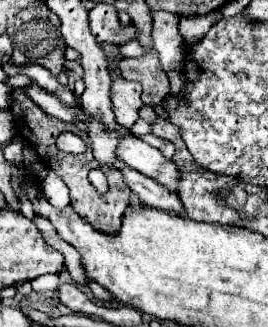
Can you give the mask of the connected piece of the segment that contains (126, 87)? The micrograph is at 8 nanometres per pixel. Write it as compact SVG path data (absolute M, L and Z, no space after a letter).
M122 76L114 78L110 84L110 98L114 104L116 120L124 126L132 126L138 120L138 110L142 108L140 100L140 84L134 80L126 80Z

